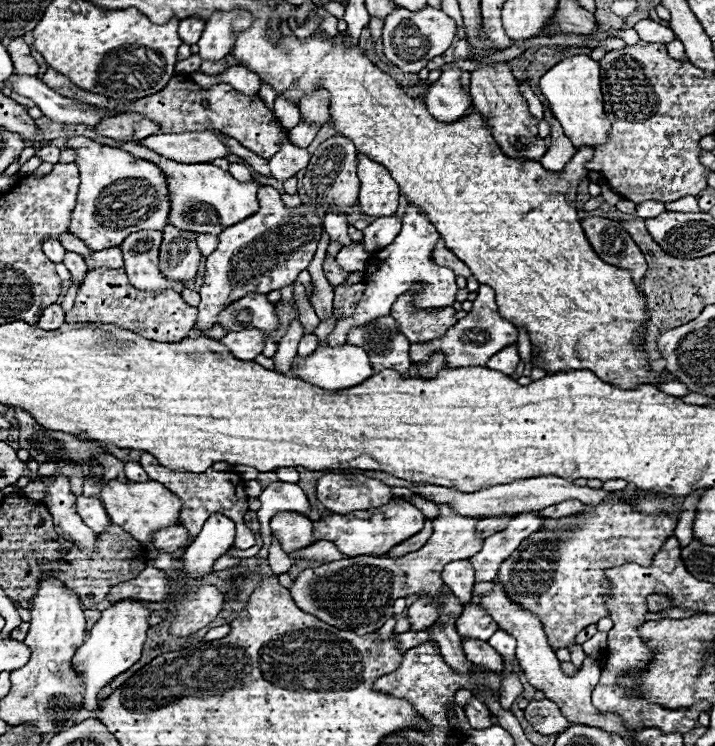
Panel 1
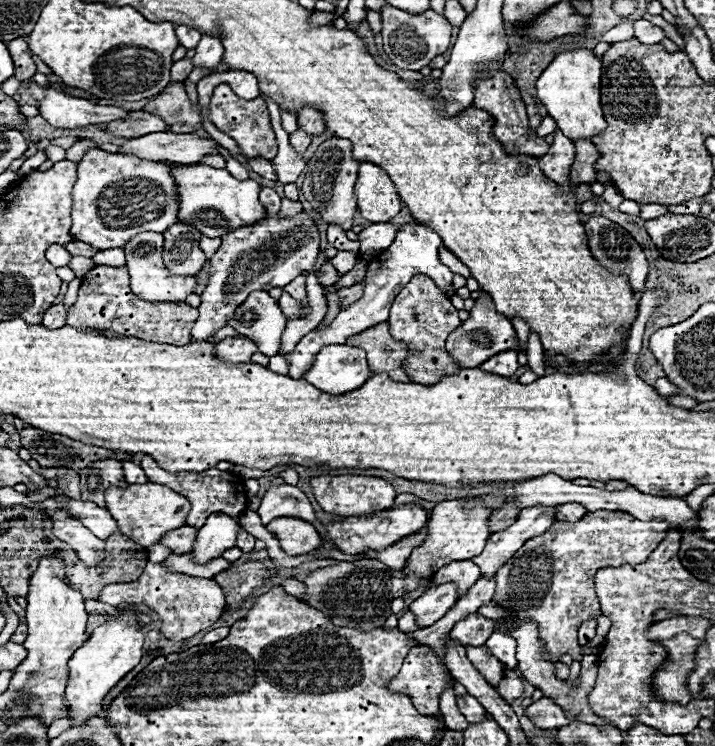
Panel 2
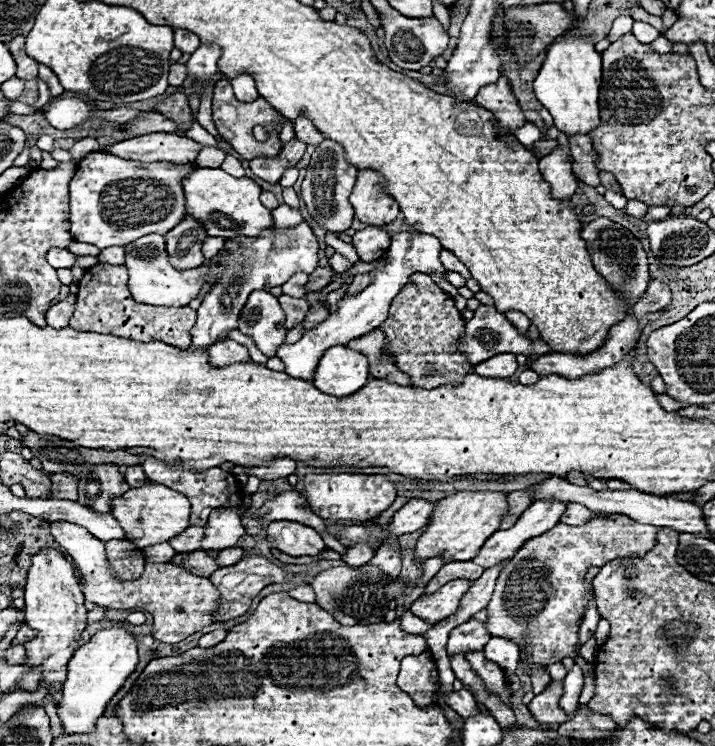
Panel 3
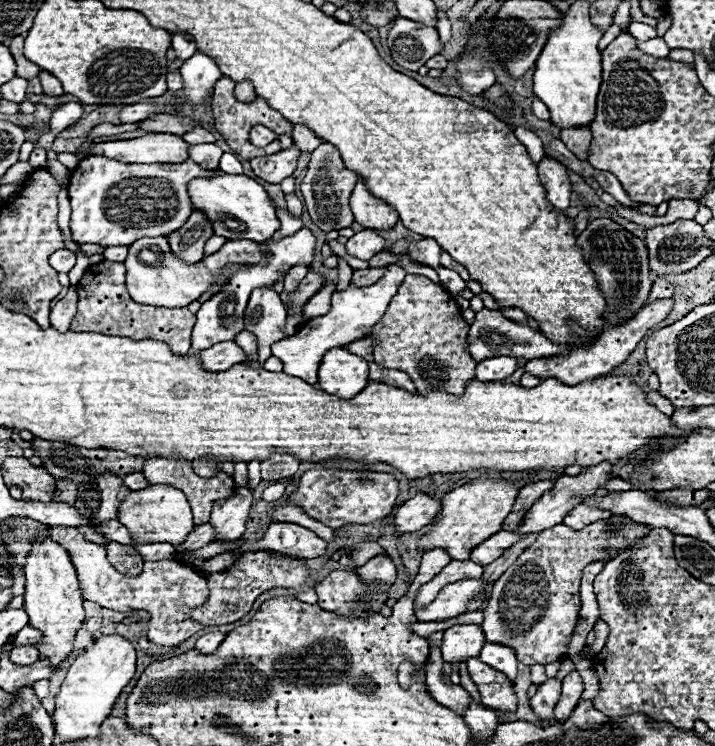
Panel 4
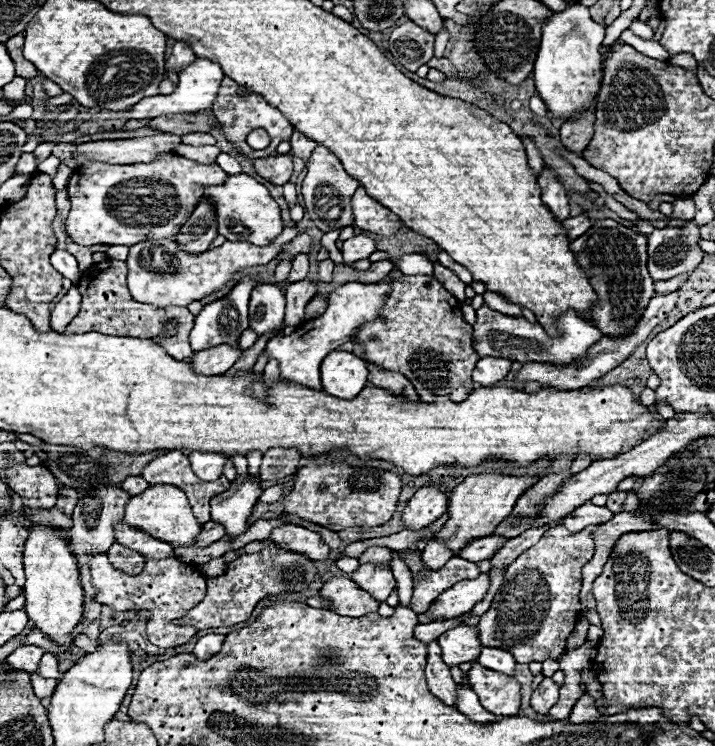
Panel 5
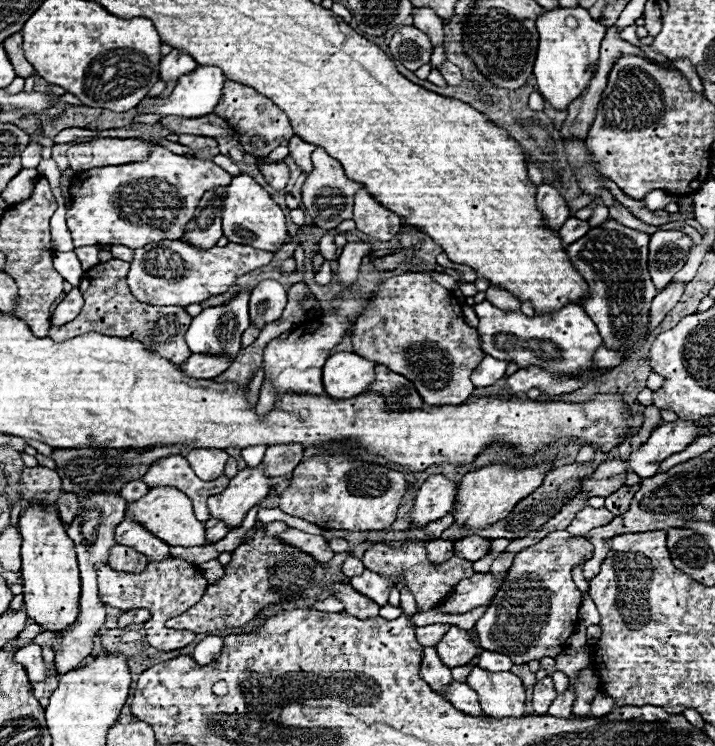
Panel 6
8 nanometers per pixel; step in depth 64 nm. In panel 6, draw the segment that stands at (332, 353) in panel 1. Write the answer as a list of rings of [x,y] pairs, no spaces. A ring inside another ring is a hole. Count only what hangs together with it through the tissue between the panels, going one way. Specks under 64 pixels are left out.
[[[336,352],[328,356],[322,368],[324,390],[332,398],[354,398],[366,392],[376,380],[376,364],[354,354],[354,352]]]

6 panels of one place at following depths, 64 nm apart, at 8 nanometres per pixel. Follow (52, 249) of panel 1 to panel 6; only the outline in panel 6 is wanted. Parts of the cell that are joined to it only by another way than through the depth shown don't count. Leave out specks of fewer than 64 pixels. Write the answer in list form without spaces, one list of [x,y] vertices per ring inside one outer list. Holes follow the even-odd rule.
[[[56,252],[54,268],[72,286],[78,286],[82,276],[84,276],[84,270],[80,268],[80,260],[76,258],[74,252]]]

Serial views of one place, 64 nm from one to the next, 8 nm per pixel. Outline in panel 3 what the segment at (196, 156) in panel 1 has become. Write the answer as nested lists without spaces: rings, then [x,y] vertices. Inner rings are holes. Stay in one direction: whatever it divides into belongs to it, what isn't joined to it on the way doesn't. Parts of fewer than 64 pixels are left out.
[[[154,132],[154,134],[144,134],[138,138],[110,144],[110,146],[102,148],[102,152],[116,154],[116,156],[128,158],[128,160],[140,160],[140,162],[186,164],[186,162],[196,160],[200,148],[202,148],[202,144],[198,144],[186,136]]]

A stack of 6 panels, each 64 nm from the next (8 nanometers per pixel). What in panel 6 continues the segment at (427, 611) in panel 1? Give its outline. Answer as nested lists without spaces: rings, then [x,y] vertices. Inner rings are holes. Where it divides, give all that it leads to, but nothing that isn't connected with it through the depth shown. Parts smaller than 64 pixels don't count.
[[[490,572],[474,574],[472,578],[462,580],[456,590],[440,606],[436,606],[436,610],[446,614],[462,614],[478,606],[488,606],[502,582],[504,580],[496,580]]]

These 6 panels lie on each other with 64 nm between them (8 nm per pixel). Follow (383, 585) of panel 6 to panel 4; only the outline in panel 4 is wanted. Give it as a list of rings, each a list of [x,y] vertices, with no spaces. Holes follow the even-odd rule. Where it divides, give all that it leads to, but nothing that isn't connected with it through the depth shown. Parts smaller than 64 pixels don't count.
[[[376,556],[368,560],[368,564],[354,570],[366,584],[386,584],[388,588],[396,580],[396,566],[392,564],[390,556]]]

